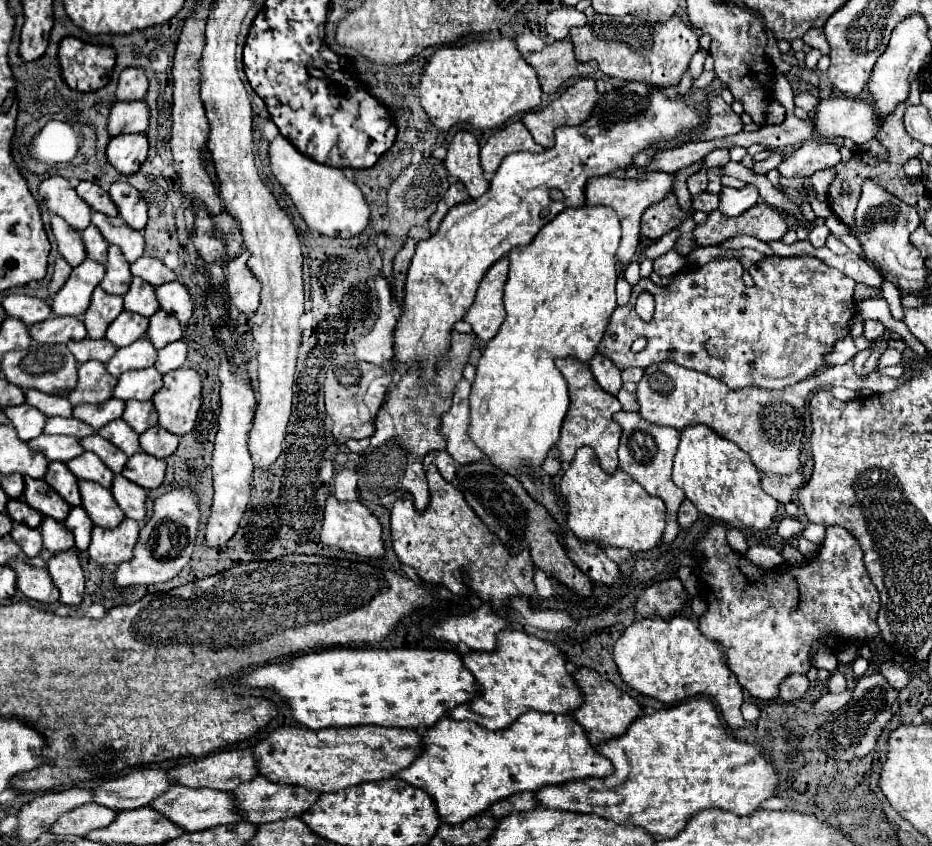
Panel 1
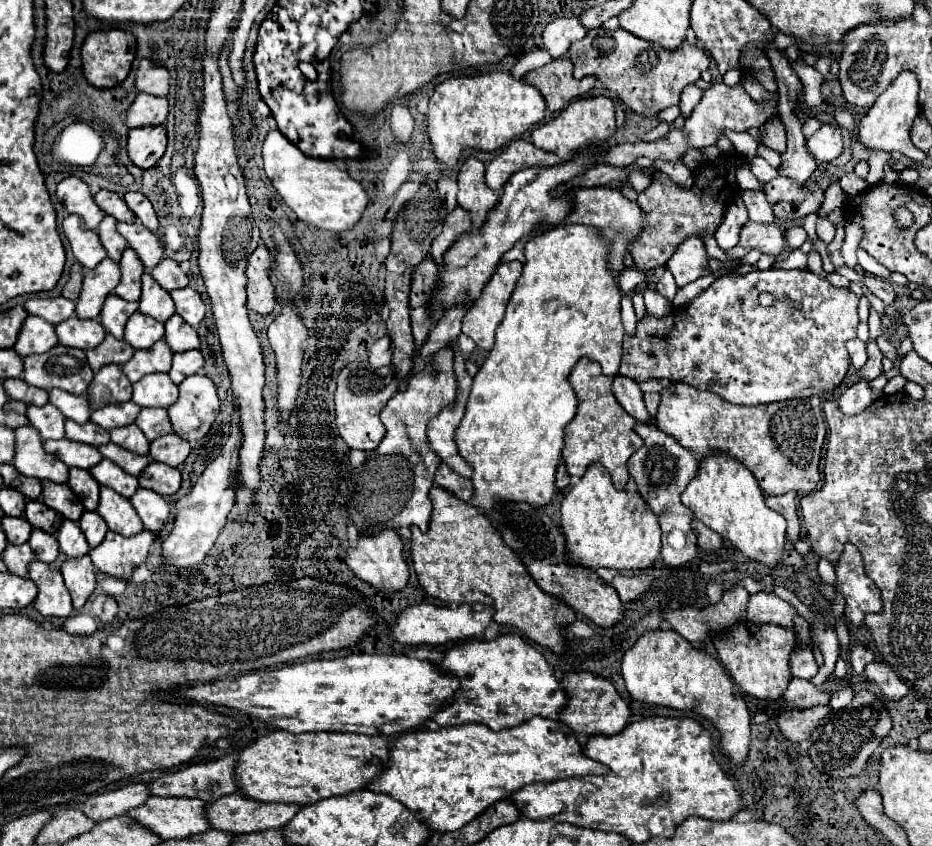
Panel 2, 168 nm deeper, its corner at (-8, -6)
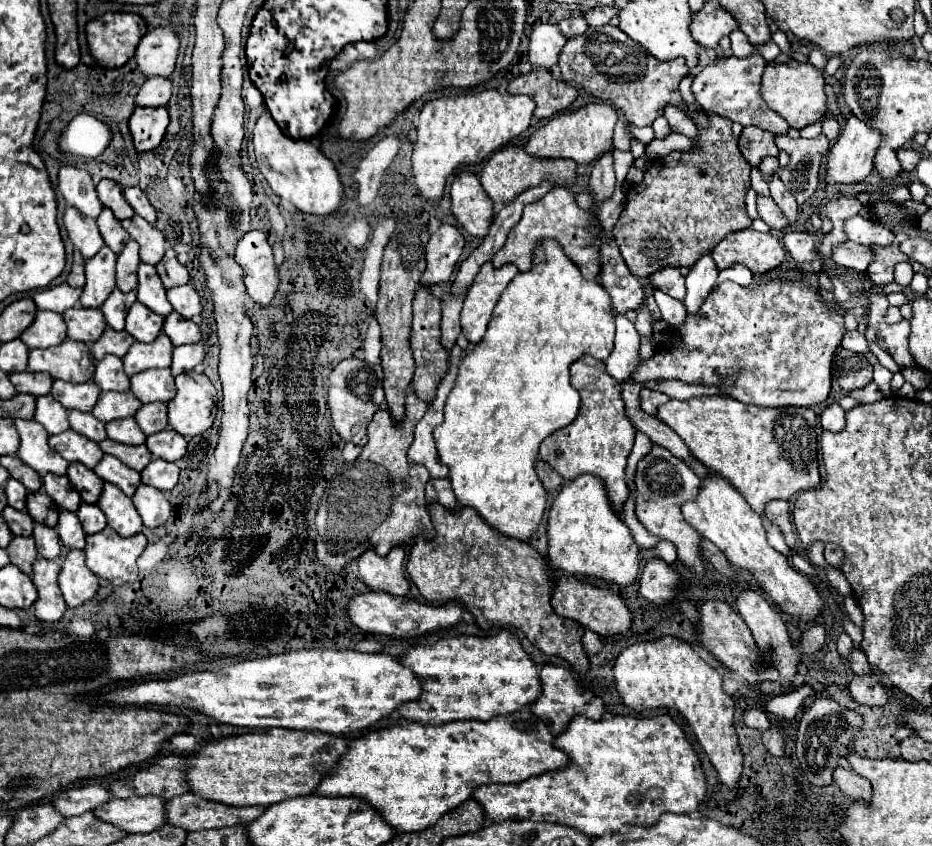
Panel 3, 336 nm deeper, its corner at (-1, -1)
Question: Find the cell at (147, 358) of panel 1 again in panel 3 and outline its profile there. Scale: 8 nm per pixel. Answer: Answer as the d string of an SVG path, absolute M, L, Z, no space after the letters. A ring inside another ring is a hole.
M164 332L152 344L134 342L134 346L128 350L122 362L124 372L128 376L134 376L150 368L168 368L172 362L172 342L168 342L168 336Z

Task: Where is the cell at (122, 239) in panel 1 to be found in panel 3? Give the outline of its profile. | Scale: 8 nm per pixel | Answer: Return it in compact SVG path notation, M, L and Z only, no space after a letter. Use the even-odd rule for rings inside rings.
M140 216L122 220L122 226L130 234L130 238L140 244L140 260L146 264L158 264L166 250L164 234Z

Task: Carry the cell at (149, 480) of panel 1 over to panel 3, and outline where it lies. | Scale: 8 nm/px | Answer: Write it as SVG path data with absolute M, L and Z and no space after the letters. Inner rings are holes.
M154 458L142 472L142 484L148 484L158 490L172 490L178 482L178 466L172 462L164 462Z

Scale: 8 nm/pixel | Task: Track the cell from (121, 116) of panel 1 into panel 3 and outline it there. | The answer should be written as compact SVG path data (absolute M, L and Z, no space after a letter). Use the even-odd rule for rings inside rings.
M148 78L136 96L136 106L142 108L166 106L170 94L172 94L172 82L168 78Z

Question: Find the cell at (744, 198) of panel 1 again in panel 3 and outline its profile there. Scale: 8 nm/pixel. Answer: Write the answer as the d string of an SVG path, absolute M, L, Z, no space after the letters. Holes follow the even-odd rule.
M704 254L696 260L696 264L690 268L690 274L686 276L686 298L684 306L688 314L694 314L700 308L700 302L708 296L708 290L716 284L718 268L710 254Z

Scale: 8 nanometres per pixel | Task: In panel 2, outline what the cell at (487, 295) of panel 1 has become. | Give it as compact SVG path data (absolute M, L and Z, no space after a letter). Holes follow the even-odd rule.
M519 261L511 263L499 263L493 277L483 287L479 299L469 307L469 311L463 317L463 333L471 337L477 347L491 349L495 341L495 329L499 327L505 305L515 289L517 279L521 277L523 265Z

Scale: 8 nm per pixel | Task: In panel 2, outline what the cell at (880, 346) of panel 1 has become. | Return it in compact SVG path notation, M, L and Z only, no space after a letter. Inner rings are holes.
M859 379L859 383L855 383L853 387L849 387L849 391L845 391L837 403L841 407L841 411L845 415L859 415L861 411L865 411L871 403L875 401L871 389L869 389L869 381Z

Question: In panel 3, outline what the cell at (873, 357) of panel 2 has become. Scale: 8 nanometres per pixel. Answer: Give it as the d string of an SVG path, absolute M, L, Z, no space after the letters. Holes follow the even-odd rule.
M844 348L834 358L834 374L844 390L856 390L864 388L872 382L872 366L864 358L864 354L854 354Z

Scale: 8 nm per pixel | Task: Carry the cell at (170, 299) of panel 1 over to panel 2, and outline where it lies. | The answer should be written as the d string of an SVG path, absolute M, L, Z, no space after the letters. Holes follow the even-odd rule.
M185 287L185 289L175 289L171 291L171 297L175 301L175 307L177 307L177 313L191 325L191 327L197 327L199 321L205 317L205 303L201 301L199 293L191 287Z

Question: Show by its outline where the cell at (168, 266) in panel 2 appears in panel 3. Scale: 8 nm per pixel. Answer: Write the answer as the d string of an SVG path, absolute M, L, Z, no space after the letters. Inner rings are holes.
M172 248L166 250L164 258L156 264L156 272L166 288L174 288L188 282L188 270L176 260L176 254Z

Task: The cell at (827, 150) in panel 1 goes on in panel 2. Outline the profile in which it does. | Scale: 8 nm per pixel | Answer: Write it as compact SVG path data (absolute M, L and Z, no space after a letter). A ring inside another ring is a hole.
M819 171L815 179L811 179L807 185L797 187L787 177L777 177L763 185L763 191L767 195L767 201L773 207L773 215L781 221L789 219L803 219L809 213L815 213L815 209L821 207L825 189L831 179L837 179L837 175L829 171Z

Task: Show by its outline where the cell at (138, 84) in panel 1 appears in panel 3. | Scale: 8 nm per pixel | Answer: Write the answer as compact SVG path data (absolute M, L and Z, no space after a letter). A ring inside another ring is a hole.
M156 28L142 36L134 58L138 64L138 72L142 76L168 78L174 70L176 54L178 54L178 38L174 30Z

